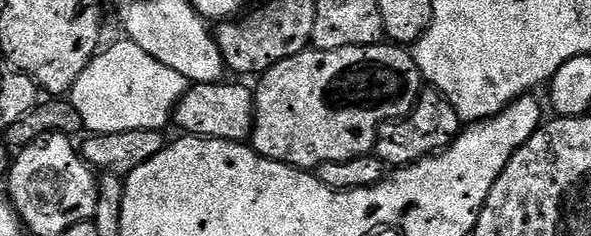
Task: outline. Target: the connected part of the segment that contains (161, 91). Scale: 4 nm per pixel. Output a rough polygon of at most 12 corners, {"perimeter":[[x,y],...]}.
{"perimeter":[[134,42],[67,95],[89,134],[168,127],[191,84]]}

